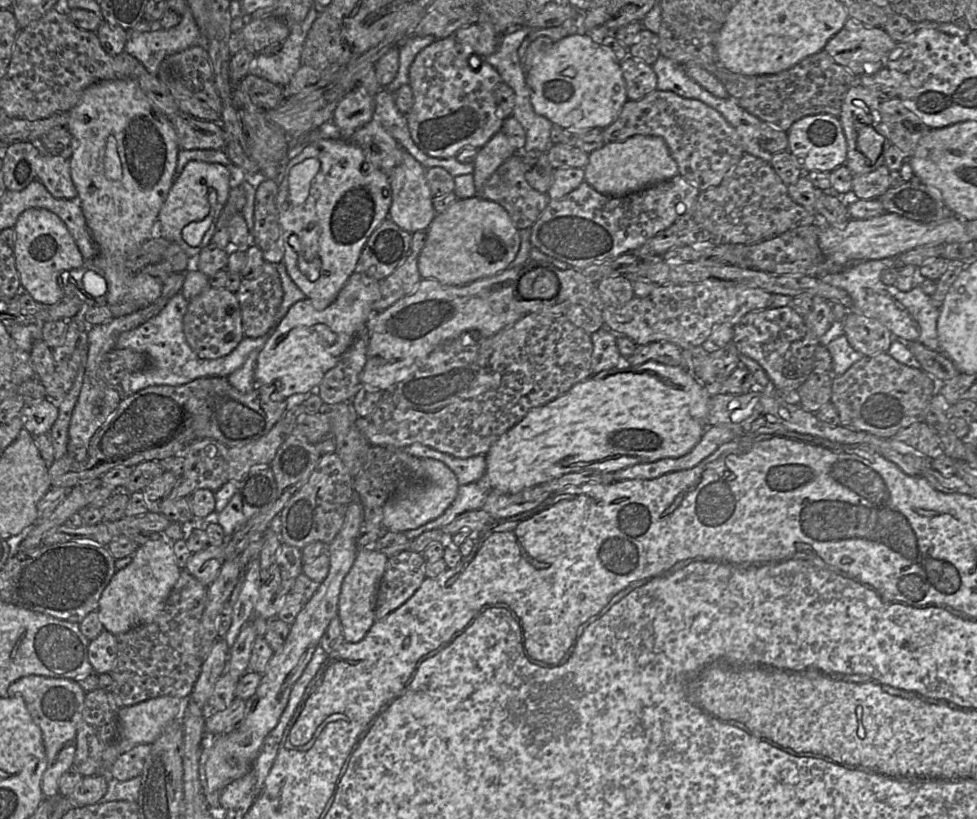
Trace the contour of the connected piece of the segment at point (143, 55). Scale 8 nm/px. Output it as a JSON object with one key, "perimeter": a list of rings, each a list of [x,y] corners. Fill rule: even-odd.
{"perimeter":[[[187,7],[182,20],[174,27],[165,29],[158,22],[142,19],[127,32],[128,39],[124,51],[138,59],[153,76],[157,76],[159,66],[167,56],[195,45],[201,45],[201,33],[189,7]]]}

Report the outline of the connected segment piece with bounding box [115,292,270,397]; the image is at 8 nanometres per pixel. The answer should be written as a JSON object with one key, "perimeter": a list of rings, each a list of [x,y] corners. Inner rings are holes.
{"perimeter":[[[179,292],[169,299],[156,316],[120,334],[115,349],[130,349],[144,354],[148,359],[148,366],[125,376],[121,381],[119,389],[123,397],[155,385],[181,386],[202,377],[227,378],[244,364],[253,350],[260,352],[270,336],[269,332],[258,338],[244,337],[229,354],[216,359],[202,359],[191,349],[183,331],[187,306],[188,301]]]}

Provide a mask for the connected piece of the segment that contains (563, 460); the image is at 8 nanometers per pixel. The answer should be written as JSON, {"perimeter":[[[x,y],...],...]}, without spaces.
{"perimeter":[[[622,361],[620,366],[591,375],[589,378],[575,384],[567,392],[554,400],[542,406],[531,409],[521,421],[502,434],[485,455],[485,474],[489,480],[491,490],[514,494],[521,490],[538,486],[571,472],[600,470],[602,472],[614,473],[618,470],[639,463],[654,462],[663,458],[681,457],[689,453],[695,447],[704,433],[704,417],[707,413],[707,401],[709,396],[710,388],[698,381],[684,368],[667,366],[655,361],[648,361],[638,366],[630,366],[627,362]]]}

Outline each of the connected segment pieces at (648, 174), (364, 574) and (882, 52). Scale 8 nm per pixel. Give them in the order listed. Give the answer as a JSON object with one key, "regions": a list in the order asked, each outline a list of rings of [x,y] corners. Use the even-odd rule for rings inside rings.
{"regions":[[[[635,135],[623,142],[606,143],[589,154],[584,181],[606,196],[624,196],[678,175],[665,140],[659,136]]],[[[372,547],[358,550],[354,563],[343,580],[339,596],[338,616],[346,642],[361,641],[375,623],[376,595],[388,558]]],[[[851,18],[845,22],[842,29],[831,37],[824,50],[836,63],[848,69],[855,76],[873,74],[881,68],[887,69],[887,58],[893,49],[897,49],[896,42],[881,27],[868,27]]]]}

